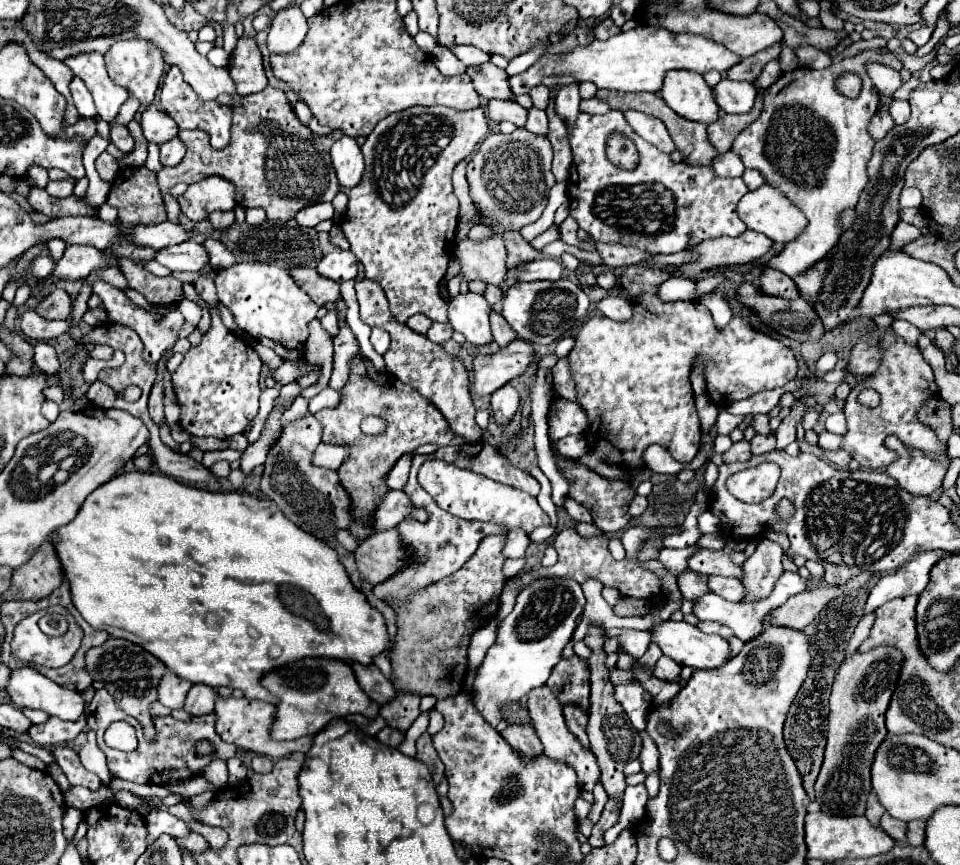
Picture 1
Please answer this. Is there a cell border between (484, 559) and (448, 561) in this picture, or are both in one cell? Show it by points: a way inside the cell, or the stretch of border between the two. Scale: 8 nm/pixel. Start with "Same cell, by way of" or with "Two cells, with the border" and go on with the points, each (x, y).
Two cells, with the border (441, 580), (449, 577), (458, 569), (463, 568), (464, 563), (467, 563), (468, 559), (475, 554), (480, 541), (483, 540)

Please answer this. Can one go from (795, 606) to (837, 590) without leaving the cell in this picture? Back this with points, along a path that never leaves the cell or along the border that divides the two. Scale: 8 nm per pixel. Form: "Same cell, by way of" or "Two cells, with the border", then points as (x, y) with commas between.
Same cell, by way of (816, 599)

